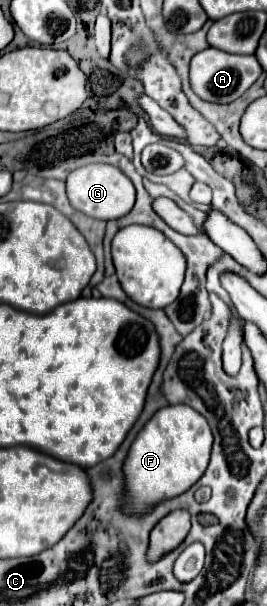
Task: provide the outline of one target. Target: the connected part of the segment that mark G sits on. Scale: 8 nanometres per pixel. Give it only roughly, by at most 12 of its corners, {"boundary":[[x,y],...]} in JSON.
{"boundary":[[110,164],[70,172],[74,210],[116,220],[132,210],[136,190]]}

